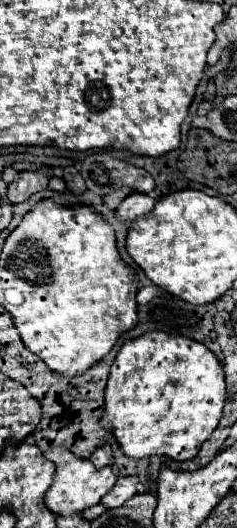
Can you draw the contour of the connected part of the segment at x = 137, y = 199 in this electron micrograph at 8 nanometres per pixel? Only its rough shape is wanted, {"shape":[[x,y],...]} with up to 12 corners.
{"shape":[[135,191],[115,215],[125,221],[149,213],[155,197]]}

